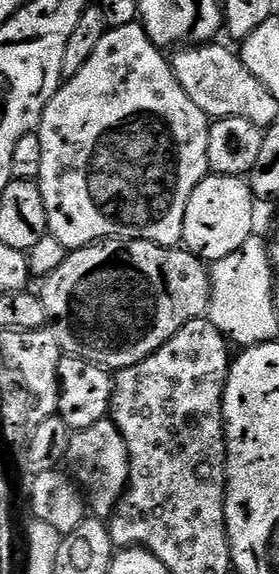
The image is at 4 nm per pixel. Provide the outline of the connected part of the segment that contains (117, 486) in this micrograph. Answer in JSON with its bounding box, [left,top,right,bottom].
[65,418,129,521]

